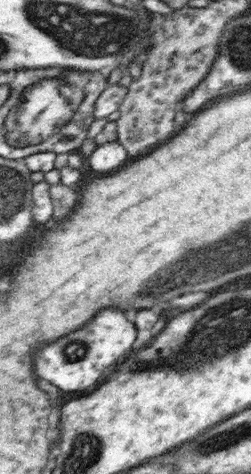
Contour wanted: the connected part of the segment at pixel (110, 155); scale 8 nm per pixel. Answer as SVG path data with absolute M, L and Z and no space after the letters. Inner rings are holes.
M111 141L97 145L94 151L87 156L88 168L98 174L113 174L122 168L130 158L126 148L118 142Z

